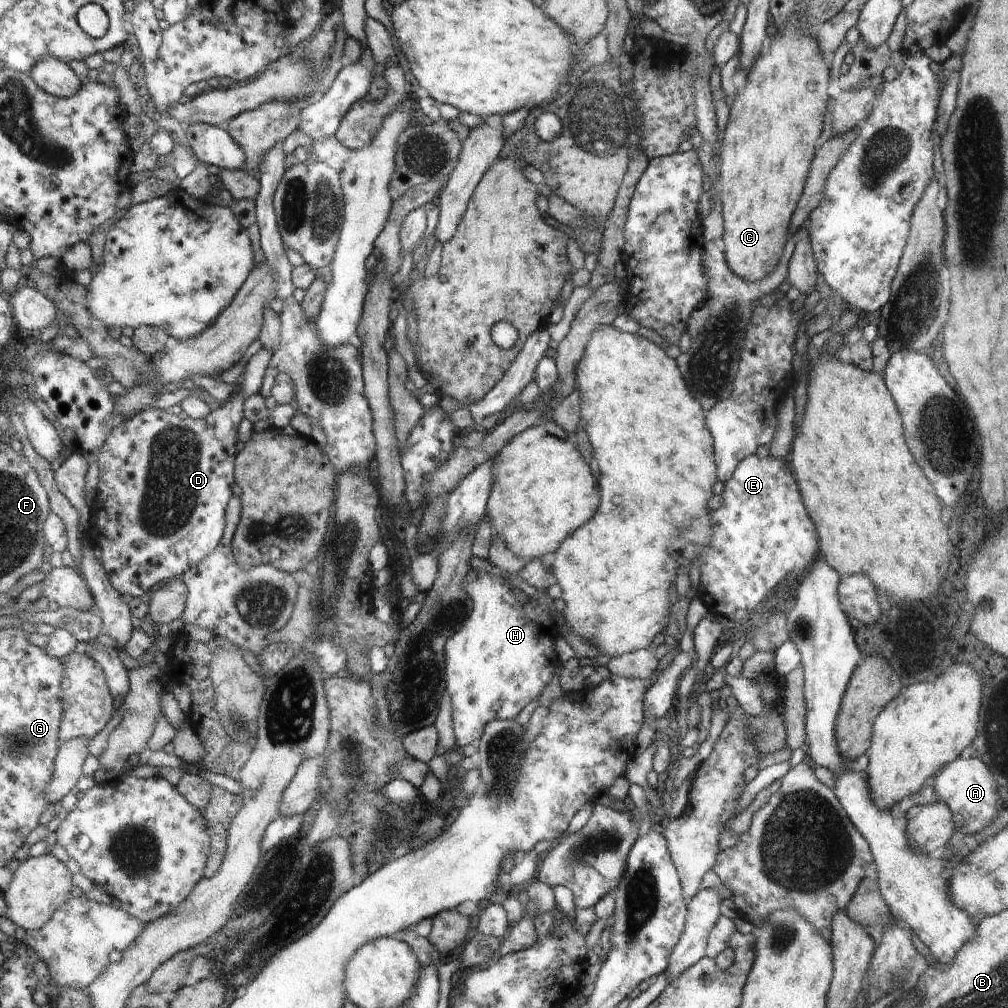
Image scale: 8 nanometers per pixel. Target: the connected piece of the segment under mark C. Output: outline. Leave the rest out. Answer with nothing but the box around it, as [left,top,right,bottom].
[720,21,830,283]

